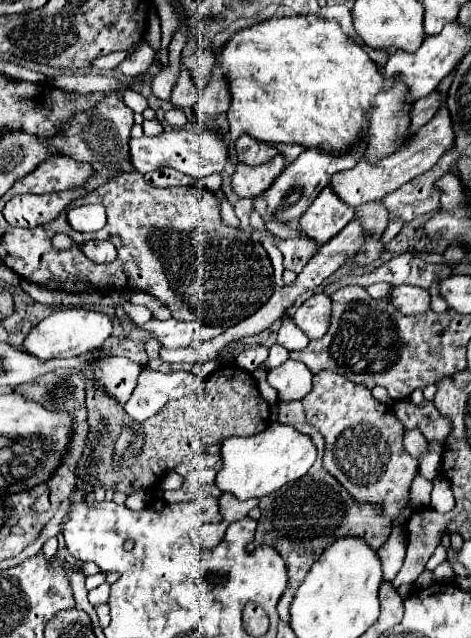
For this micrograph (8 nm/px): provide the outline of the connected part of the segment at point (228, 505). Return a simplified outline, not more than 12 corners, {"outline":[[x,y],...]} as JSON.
{"outline":[[231,494],[219,498],[219,512],[227,524],[249,514],[259,502],[241,502]]}

